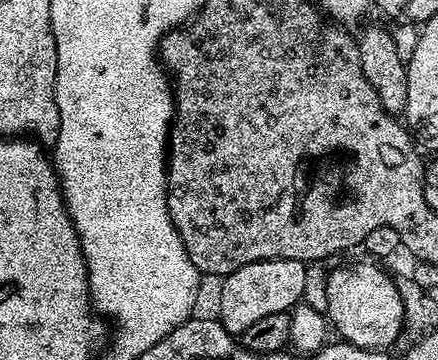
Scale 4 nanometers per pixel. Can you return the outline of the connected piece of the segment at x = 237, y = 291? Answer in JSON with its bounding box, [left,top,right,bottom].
[217,259,307,335]

